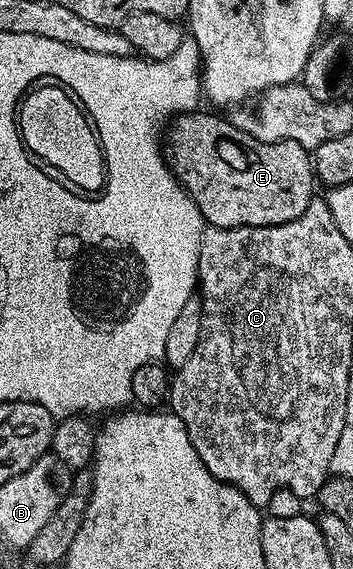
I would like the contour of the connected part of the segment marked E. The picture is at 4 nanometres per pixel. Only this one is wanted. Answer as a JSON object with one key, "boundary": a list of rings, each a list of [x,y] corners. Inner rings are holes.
{"boundary":[[[196,109],[186,113],[179,113],[170,120],[165,131],[165,158],[167,166],[175,174],[175,180],[191,194],[192,204],[199,210],[200,216],[212,227],[268,227],[269,225],[281,225],[285,221],[293,221],[305,213],[309,201],[313,197],[311,191],[317,187],[317,180],[313,170],[313,159],[308,148],[297,145],[297,141],[277,141],[276,143],[262,143],[252,137],[249,132],[231,124],[230,118],[222,119],[219,115],[210,115],[204,109]]]}

